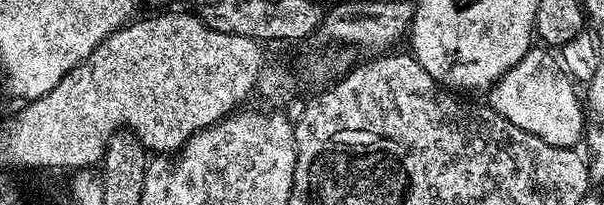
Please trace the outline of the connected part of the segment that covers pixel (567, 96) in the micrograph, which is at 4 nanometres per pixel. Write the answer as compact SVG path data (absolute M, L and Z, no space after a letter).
M534 46L488 89L487 104L507 118L507 122L519 126L519 130L527 130L527 134L535 134L535 138L543 138L552 148L576 149L587 131L587 112L576 90L560 59L544 47Z

